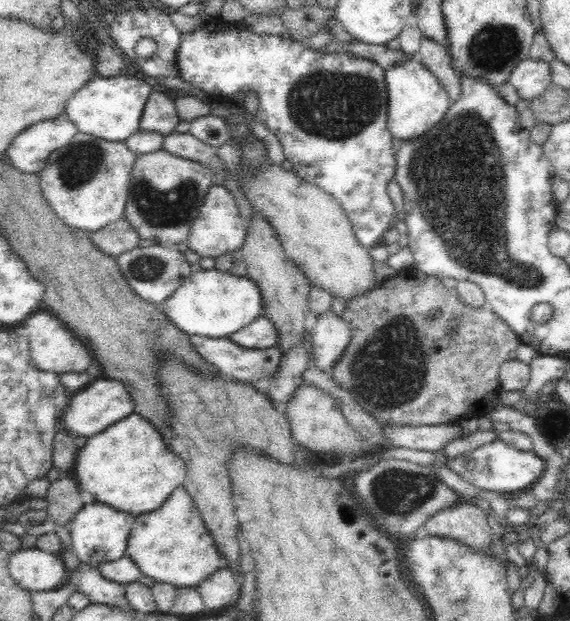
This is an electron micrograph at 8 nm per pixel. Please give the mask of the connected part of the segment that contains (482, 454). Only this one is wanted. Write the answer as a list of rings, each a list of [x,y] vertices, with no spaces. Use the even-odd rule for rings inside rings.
[[[496,439],[490,444],[483,444],[470,452],[458,454],[452,459],[448,457],[444,465],[456,472],[465,482],[484,492],[495,492],[508,496],[528,491],[532,484],[542,476],[545,461],[535,451],[522,451],[512,444],[506,444],[506,442]],[[469,458],[476,462],[472,471],[468,471],[464,466]]]

